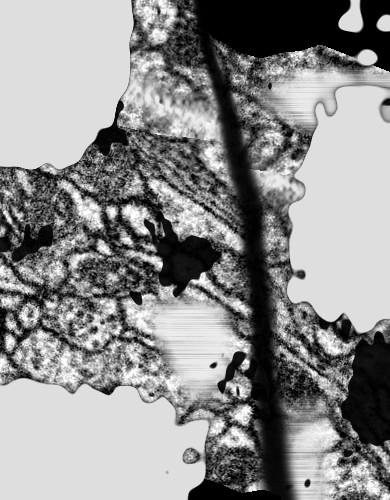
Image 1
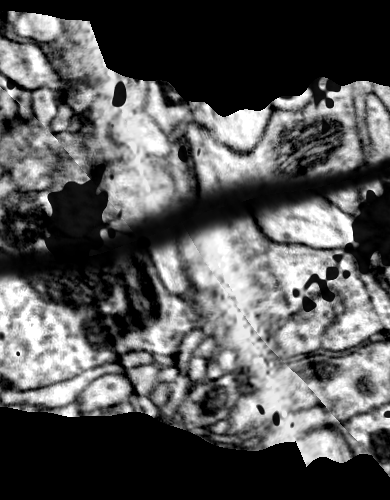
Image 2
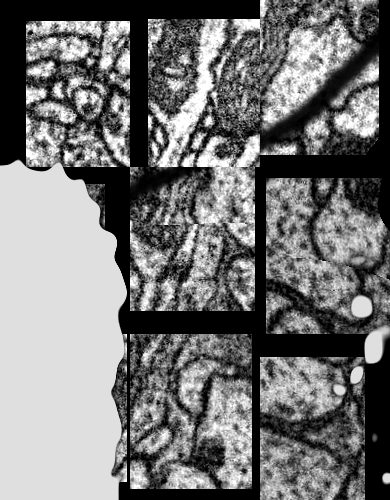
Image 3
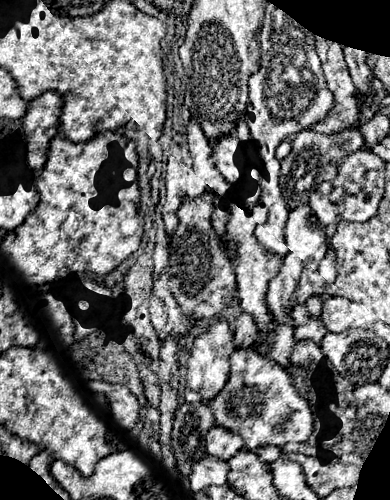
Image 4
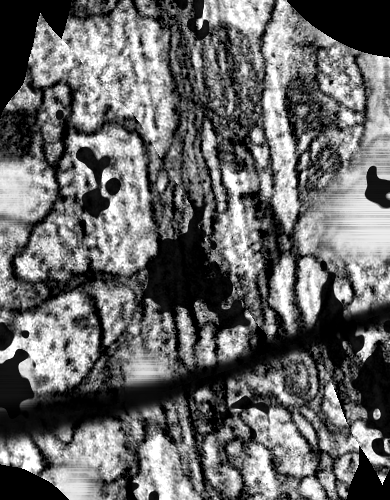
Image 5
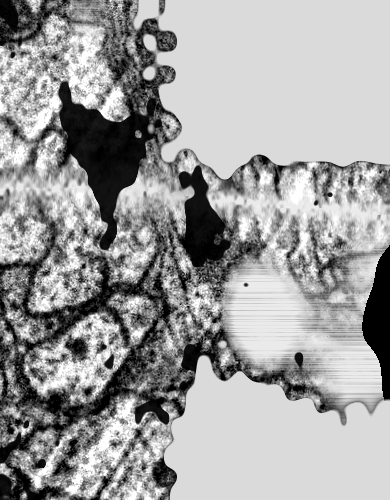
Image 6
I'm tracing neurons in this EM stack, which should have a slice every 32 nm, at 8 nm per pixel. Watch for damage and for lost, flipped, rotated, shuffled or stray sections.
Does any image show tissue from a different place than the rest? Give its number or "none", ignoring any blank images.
2

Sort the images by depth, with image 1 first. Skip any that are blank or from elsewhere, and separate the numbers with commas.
1, 6, 4, 3, 5

